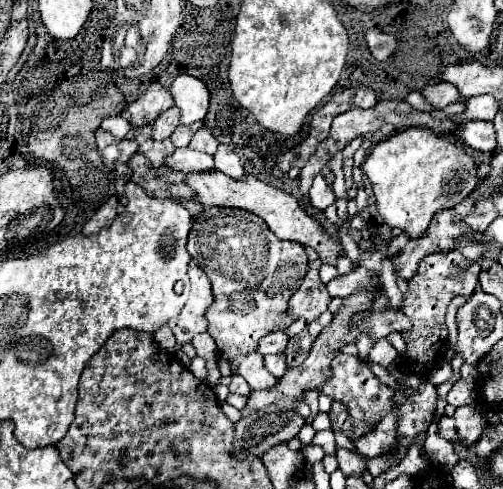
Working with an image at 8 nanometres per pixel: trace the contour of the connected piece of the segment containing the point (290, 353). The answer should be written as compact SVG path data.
M330 311L322 313L320 319L308 323L306 329L304 329L302 333L298 333L298 335L294 335L294 337L290 339L288 349L286 349L286 361L288 361L288 367L298 367L298 363L304 361L304 359L308 357L308 351L310 351L312 343L316 341L316 337L320 335L320 331L322 331L324 327L330 325L332 317L334 317L334 315L332 315Z

